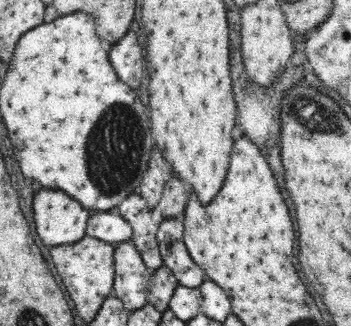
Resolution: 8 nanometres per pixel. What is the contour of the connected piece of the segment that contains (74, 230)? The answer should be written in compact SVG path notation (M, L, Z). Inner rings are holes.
M40 190L34 196L38 238L46 246L74 244L82 240L92 212L61 190Z

